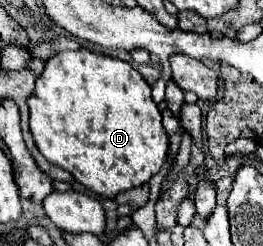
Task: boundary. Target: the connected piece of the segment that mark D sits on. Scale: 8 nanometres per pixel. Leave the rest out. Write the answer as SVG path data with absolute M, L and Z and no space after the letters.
M63 50L55 54L35 82L35 92L29 98L31 134L39 152L55 166L67 170L87 190L115 198L123 190L143 186L155 176L169 150L169 136L161 124L161 110L151 98L151 86L143 76L119 58L95 54L89 50Z

